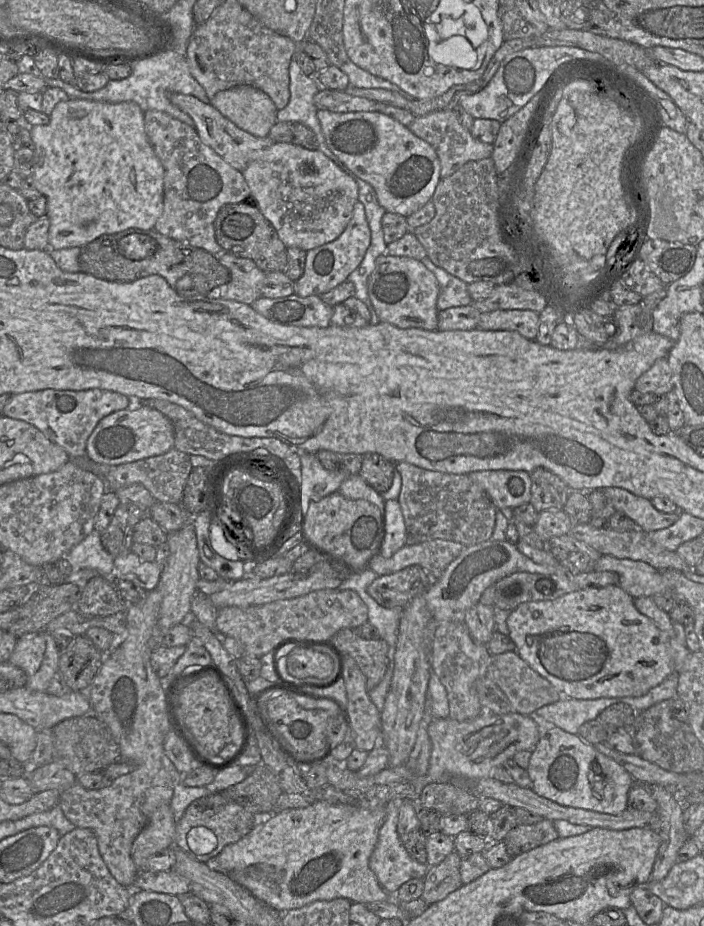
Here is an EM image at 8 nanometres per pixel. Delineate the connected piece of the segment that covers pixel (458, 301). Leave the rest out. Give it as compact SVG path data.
M428 256L421 261L435 275L438 281L440 289L437 299L438 311L450 307L470 305L473 302L466 282L436 266Z

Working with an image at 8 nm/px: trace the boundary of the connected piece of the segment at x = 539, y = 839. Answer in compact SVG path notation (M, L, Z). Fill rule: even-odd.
M543 818L531 825L517 825L505 836L503 842L512 857L558 839L553 821Z

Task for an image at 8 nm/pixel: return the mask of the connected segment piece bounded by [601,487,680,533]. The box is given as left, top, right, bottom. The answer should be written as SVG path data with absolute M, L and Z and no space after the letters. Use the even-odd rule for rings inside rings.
M618 487L601 489L611 501L616 511L622 512L632 519L640 530L650 533L670 527L679 518L679 511L664 513L658 511L651 501L634 495L631 492Z

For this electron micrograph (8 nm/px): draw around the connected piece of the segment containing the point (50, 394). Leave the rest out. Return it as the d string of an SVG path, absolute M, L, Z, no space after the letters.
M43 389L12 395L2 415L23 420L39 429L49 440L62 447L70 458L84 458L89 436L98 422L112 412L130 406L127 396L103 389L57 390Z

